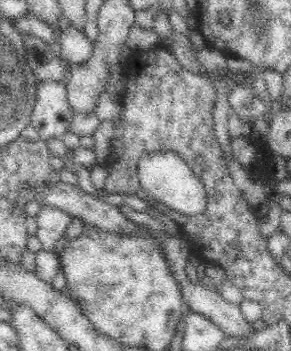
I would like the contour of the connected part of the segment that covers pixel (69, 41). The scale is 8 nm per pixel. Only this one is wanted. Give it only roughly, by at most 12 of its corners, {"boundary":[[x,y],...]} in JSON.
{"boundary":[[68,27],[56,43],[69,64],[86,63],[91,43],[83,31]]}

